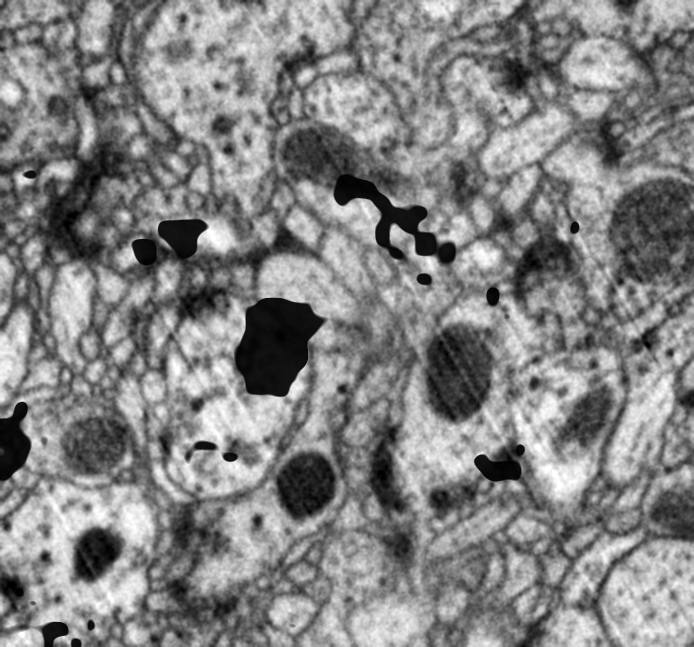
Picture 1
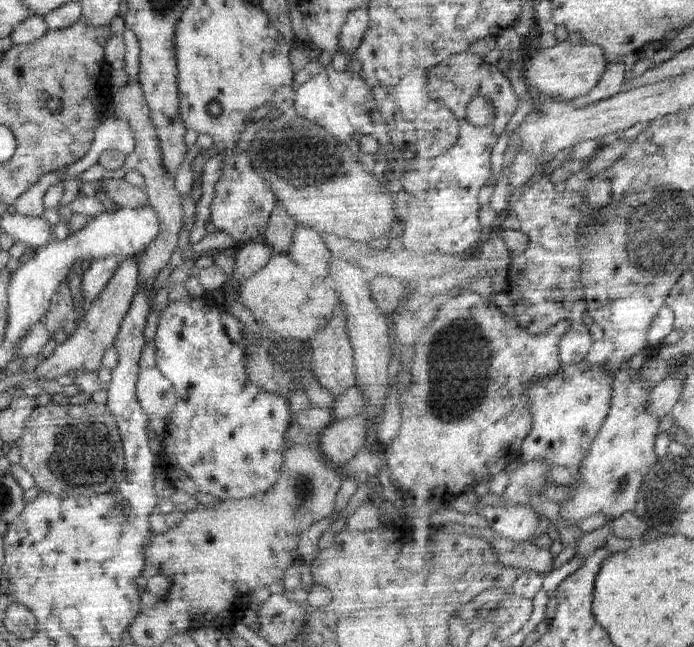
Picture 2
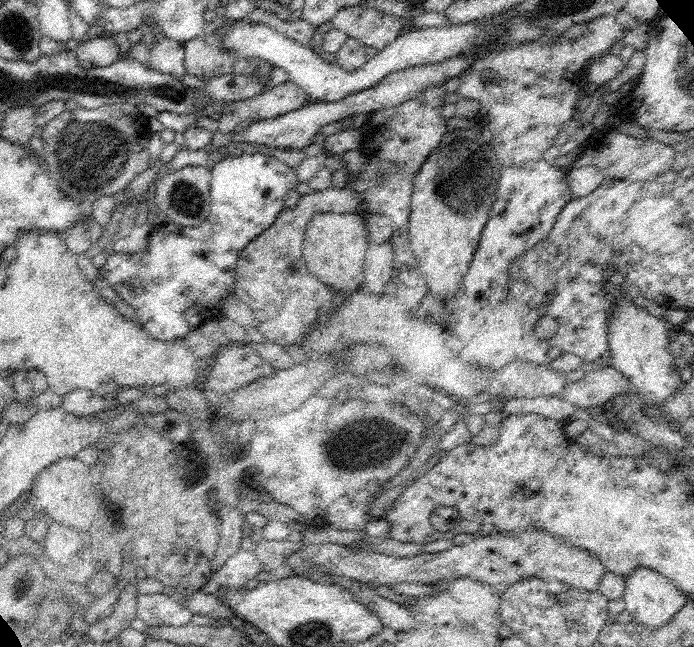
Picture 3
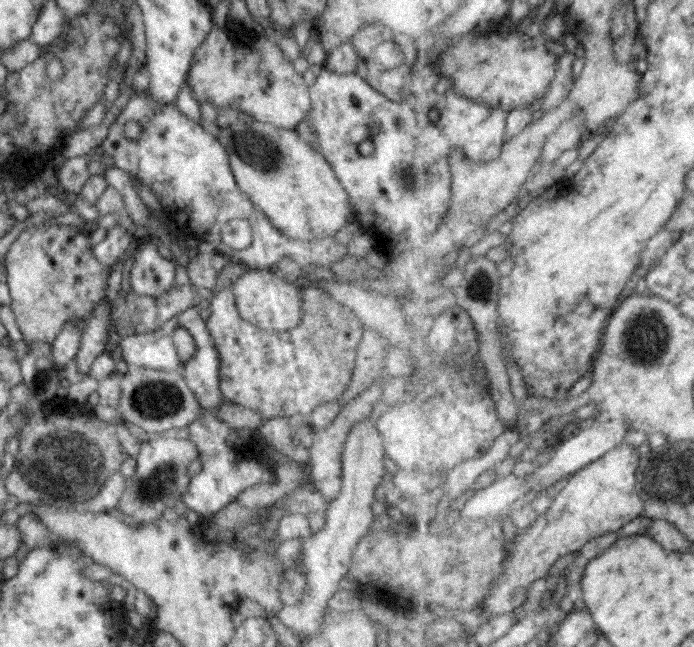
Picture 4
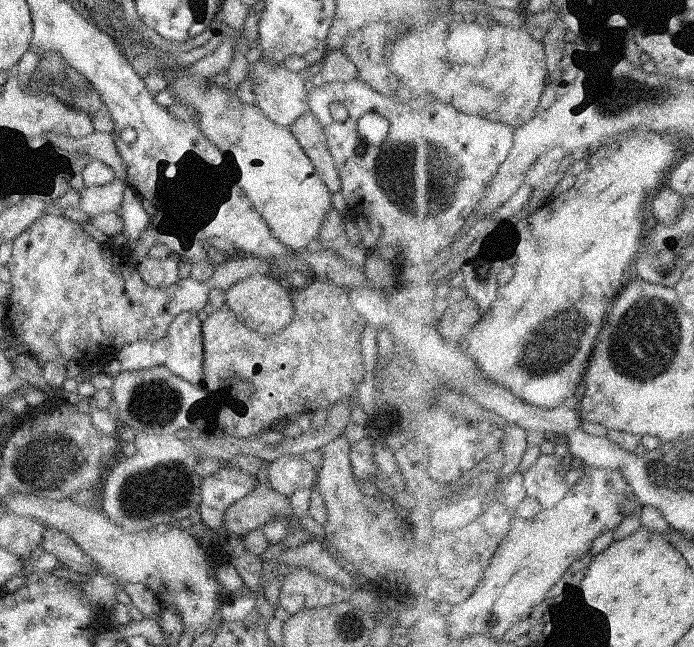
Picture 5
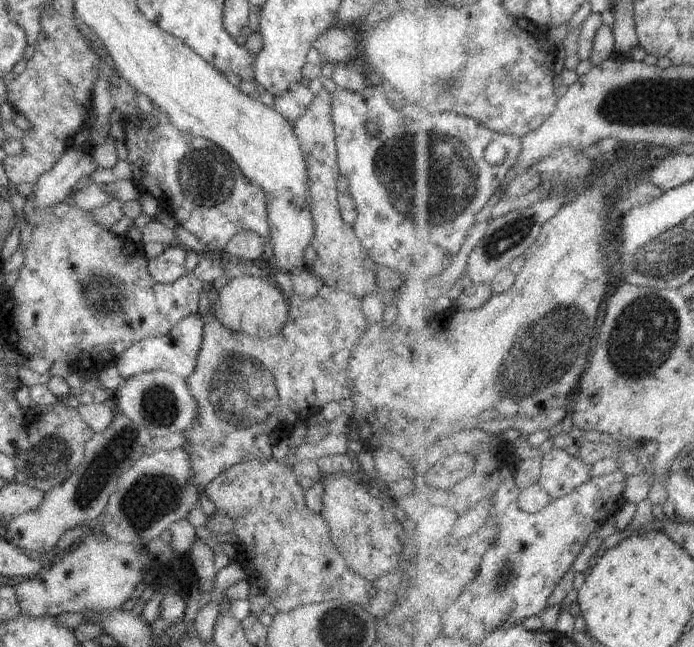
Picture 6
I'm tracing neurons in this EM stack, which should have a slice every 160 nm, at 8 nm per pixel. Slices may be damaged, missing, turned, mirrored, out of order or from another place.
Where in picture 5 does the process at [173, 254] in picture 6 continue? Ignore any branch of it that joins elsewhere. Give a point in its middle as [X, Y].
[158, 274]

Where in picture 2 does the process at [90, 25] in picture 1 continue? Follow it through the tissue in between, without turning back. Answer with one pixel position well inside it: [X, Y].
[101, 2]

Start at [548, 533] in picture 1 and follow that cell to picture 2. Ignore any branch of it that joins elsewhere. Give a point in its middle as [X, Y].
[520, 524]

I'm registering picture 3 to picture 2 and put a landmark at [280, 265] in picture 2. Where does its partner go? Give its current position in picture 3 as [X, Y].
[366, 234]

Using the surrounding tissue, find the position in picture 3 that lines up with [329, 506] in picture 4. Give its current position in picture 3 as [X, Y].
[180, 397]

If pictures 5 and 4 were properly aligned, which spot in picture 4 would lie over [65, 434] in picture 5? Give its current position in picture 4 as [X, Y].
[65, 434]

